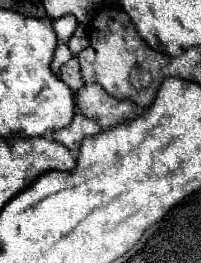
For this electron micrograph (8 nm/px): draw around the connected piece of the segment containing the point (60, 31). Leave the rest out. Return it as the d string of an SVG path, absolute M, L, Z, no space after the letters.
M65 16L65 18L59 18L53 22L53 28L55 28L55 34L57 34L57 40L63 40L67 42L71 38L71 34L75 32L77 28L77 18L75 16Z

